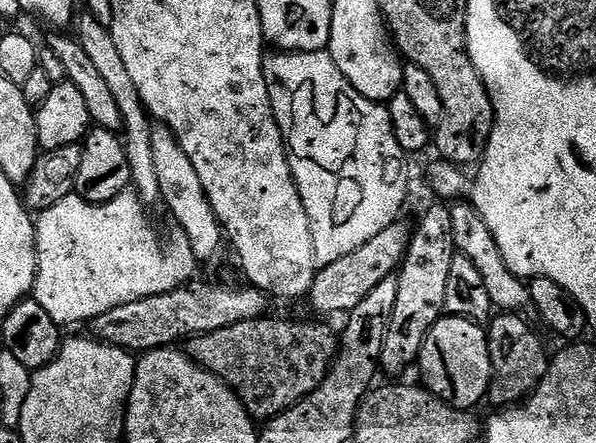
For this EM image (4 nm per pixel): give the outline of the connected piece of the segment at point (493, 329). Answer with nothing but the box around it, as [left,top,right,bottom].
[487,312,549,406]

